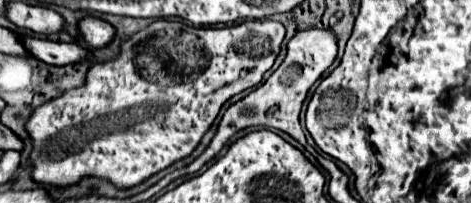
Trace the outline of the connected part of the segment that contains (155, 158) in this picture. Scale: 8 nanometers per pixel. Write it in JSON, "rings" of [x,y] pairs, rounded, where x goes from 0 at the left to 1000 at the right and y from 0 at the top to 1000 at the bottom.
{"rings":[[[333,94],[333,103],[325,103],[316,133],[287,163],[274,202],[265,202],[257,222],[257,261],[253,261],[248,291],[240,291],[231,310],[219,310],[219,320],[197,320],[185,360],[185,399],[180,399],[176,429],[151,438],[151,448],[134,458],[134,478],[121,478],[117,498],[104,498],[100,517],[87,517],[83,537],[74,537],[74,557],[57,596],[57,645],[70,685],[70,744],[66,744],[66,793],[74,813],[70,882],[83,892],[83,901],[96,901],[96,911],[130,911],[130,921],[134,911],[155,911],[180,862],[223,872],[223,882],[240,892],[248,921],[282,921],[282,911],[308,892],[312,872],[329,862],[333,842],[359,823],[367,793],[380,793],[380,783],[397,773],[418,724],[431,655],[448,626],[448,606],[465,567],[469,517],[482,488],[490,488],[495,468],[546,419],[558,389],[558,360],[584,310],[584,291],[592,271],[592,222],[597,222],[601,192],[605,192],[605,133],[588,103],[520,103],[512,123],[473,133],[473,143],[423,133],[423,153],[410,123],[397,123],[397,113],[376,103],[376,94],[363,94],[363,103],[359,94]]]}

